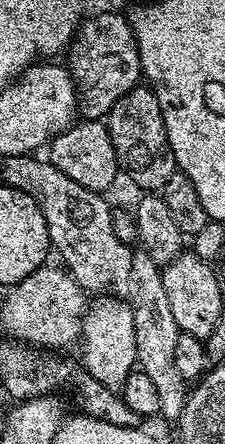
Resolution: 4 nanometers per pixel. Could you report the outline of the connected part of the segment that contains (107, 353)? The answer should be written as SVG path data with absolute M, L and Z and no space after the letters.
M96 297L87 304L81 325L84 345L83 370L102 385L113 389L123 388L128 375L137 366L136 342L134 341L134 313L120 297Z

